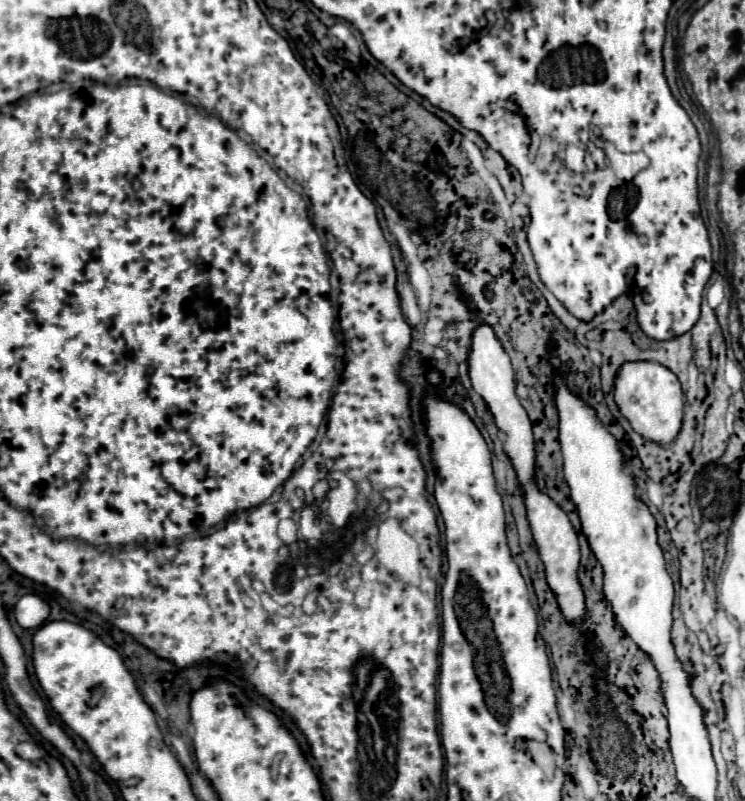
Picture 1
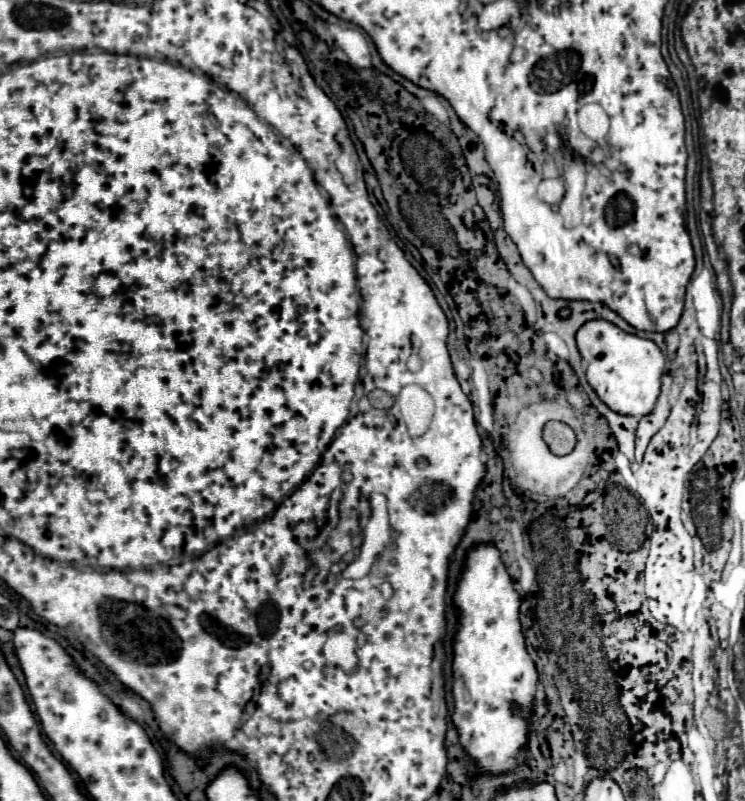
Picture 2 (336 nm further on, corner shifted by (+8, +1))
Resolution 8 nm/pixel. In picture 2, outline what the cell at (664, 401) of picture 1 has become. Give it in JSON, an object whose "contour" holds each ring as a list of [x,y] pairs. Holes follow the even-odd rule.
{"contour":[[[596,318],[584,322],[576,332],[576,344],[586,366],[588,384],[596,390],[598,398],[618,414],[642,418],[652,412],[660,394],[660,376],[664,372],[666,358],[662,350],[648,338],[628,334],[616,324]]]}

